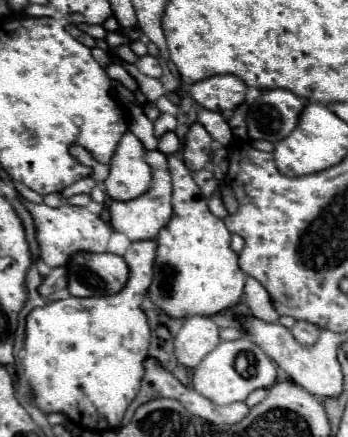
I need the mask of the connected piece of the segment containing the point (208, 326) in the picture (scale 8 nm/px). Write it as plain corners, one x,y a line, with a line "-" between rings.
190,316
174,338
174,354
182,366
196,368
198,362
218,346
218,342
218,326
210,318

